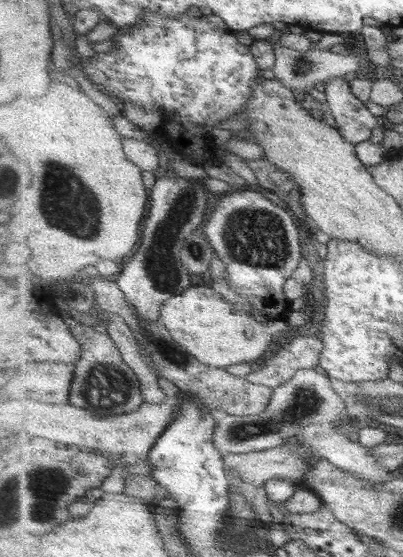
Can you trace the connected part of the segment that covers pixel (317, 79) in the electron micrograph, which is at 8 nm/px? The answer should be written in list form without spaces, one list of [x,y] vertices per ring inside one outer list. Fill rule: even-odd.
[[[276,37],[274,41],[275,49],[278,55],[278,61],[273,69],[277,75],[276,79],[283,81],[283,85],[291,87],[291,89],[299,89],[299,91],[308,91],[309,88],[314,88],[317,83],[328,84],[335,77],[347,77],[349,73],[361,71],[363,66],[372,61],[372,56],[367,48],[365,51],[357,52],[356,54],[341,55],[333,53],[331,50],[321,50],[313,48],[309,51],[299,51],[291,47],[285,47],[281,43],[281,39]]]

